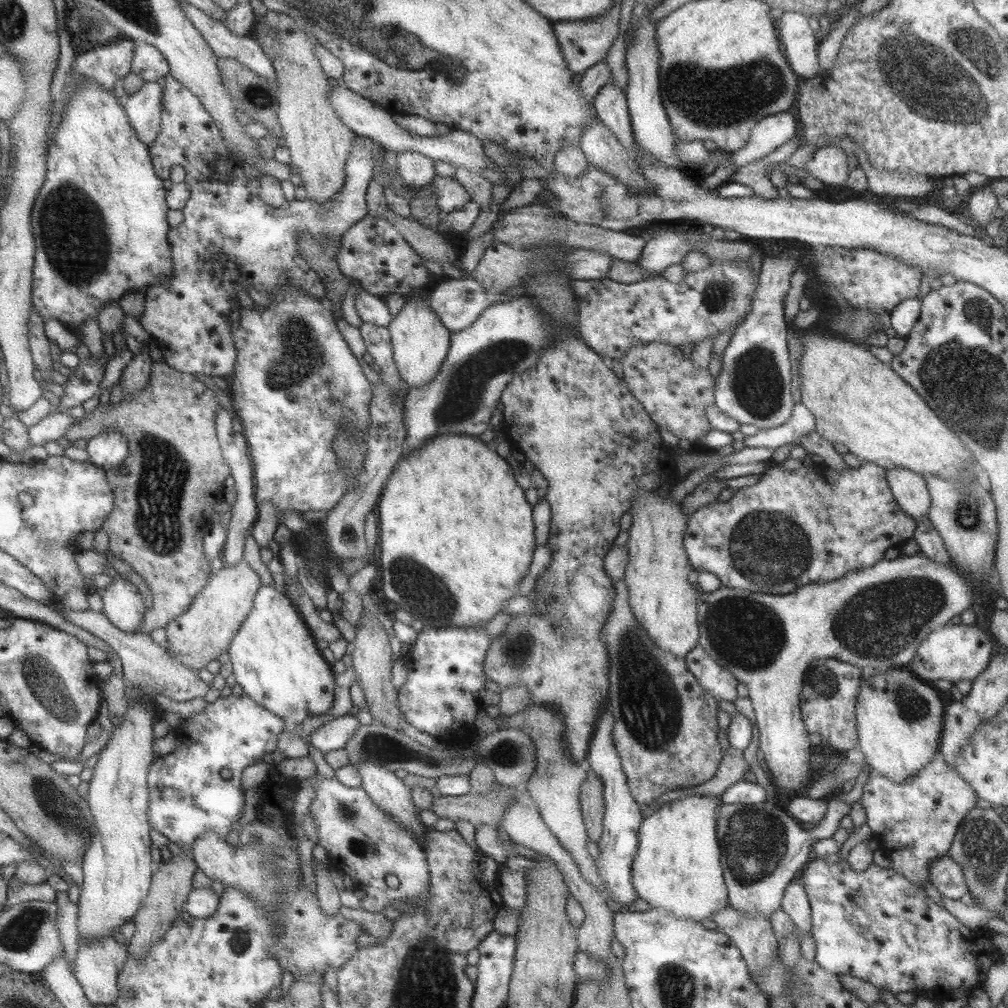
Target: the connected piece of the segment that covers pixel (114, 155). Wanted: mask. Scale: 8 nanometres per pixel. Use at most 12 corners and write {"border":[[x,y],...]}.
{"border":[[83,78],[31,212],[31,301],[76,333],[173,274],[122,103]]}

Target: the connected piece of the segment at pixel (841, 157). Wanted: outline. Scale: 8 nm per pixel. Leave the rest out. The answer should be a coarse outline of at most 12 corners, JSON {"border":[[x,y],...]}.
{"border":[[820,147],[805,169],[826,184],[844,185],[848,156]]}

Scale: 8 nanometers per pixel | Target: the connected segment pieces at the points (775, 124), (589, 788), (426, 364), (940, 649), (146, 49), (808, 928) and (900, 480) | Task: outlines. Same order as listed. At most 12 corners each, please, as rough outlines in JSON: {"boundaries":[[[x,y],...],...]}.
{"boundaries":[[[791,110],[762,118],[737,167],[756,162],[799,132]],[[591,769],[581,786],[589,840],[600,842],[605,800],[601,778]],[[420,292],[386,327],[409,388],[430,384],[452,332]],[[973,625],[930,632],[908,664],[922,680],[974,680],[992,638]],[[139,41],[131,72],[156,82],[169,73],[160,50]],[[799,880],[788,884],[781,906],[797,932],[813,937],[811,906]],[[902,467],[886,472],[894,499],[916,523],[929,516],[925,479]]]}

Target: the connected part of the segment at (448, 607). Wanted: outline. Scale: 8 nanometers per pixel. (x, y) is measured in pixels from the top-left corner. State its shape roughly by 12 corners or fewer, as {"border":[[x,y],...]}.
{"border":[[477,436],[403,457],[375,511],[382,594],[485,626],[533,508]]}

